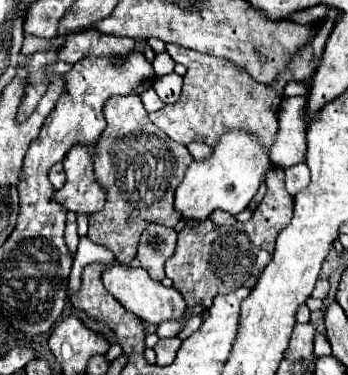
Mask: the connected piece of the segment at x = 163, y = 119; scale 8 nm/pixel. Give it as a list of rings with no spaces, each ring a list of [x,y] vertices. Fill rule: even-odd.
[[[167,44],[167,52],[175,62],[181,62],[187,66],[187,74],[183,76],[183,92],[175,104],[169,104],[157,112],[151,112],[149,118],[157,128],[161,128],[171,140],[189,144],[197,138],[205,138],[209,146],[213,146],[215,136],[221,136],[221,132],[227,132],[229,128],[249,128],[251,132],[257,132],[261,136],[263,144],[271,148],[275,132],[277,132],[277,110],[283,100],[283,88],[287,82],[305,82],[311,78],[313,66],[311,46],[293,60],[293,66],[285,70],[277,78],[277,82],[263,86],[257,84],[243,68],[237,68],[233,62],[201,52],[193,52],[175,44]]]

